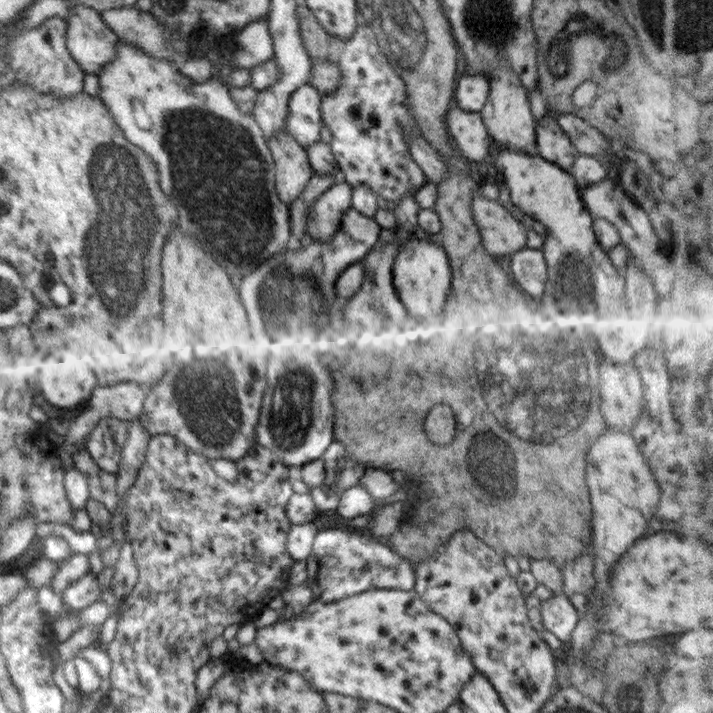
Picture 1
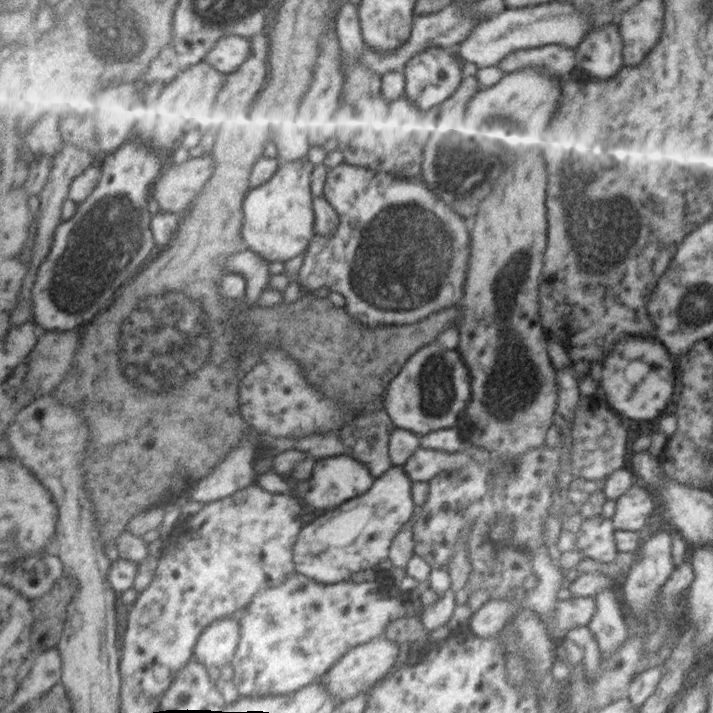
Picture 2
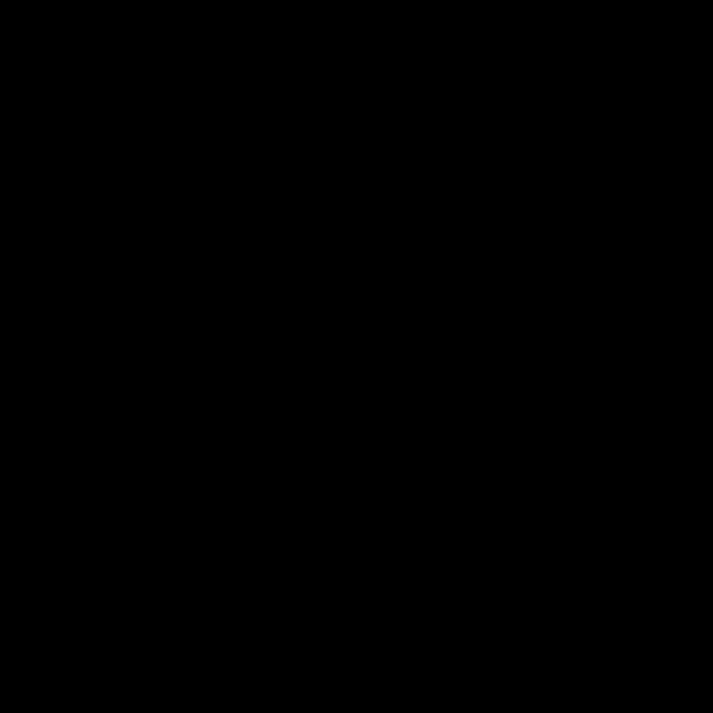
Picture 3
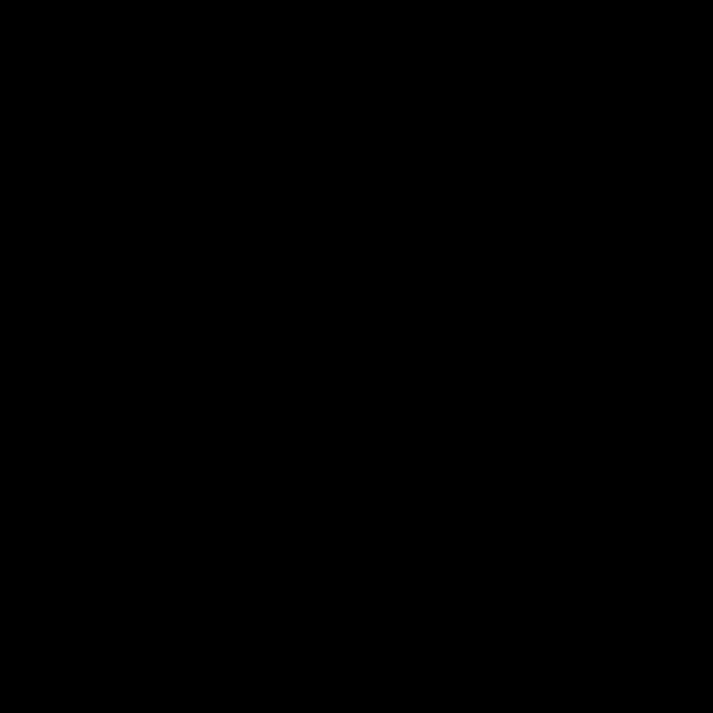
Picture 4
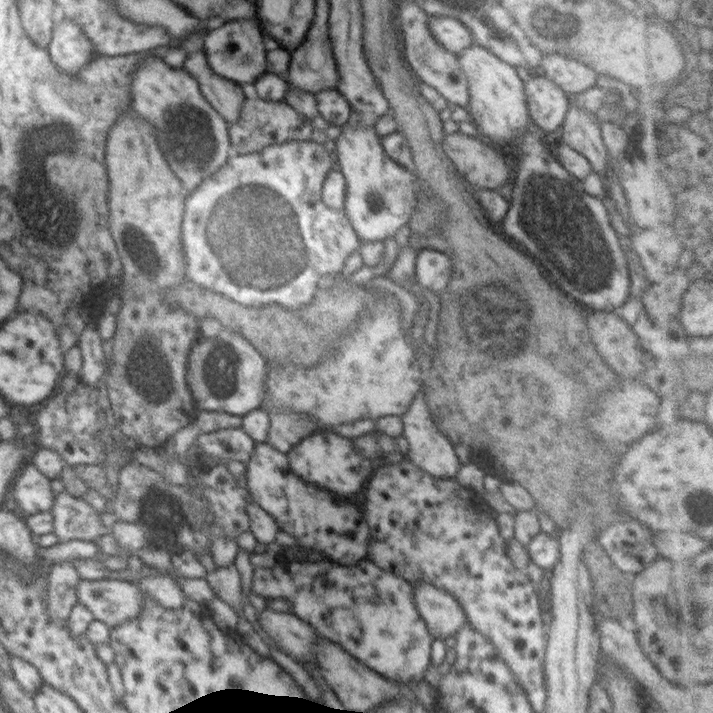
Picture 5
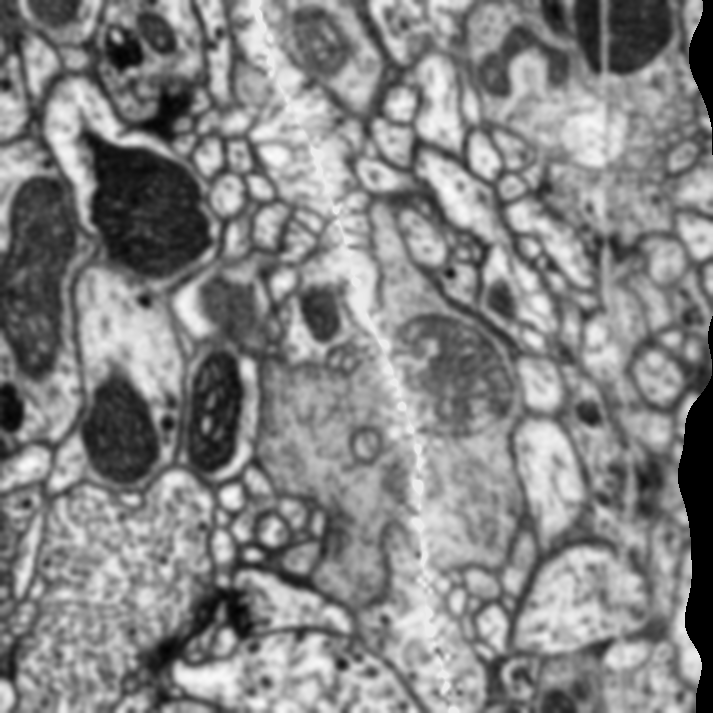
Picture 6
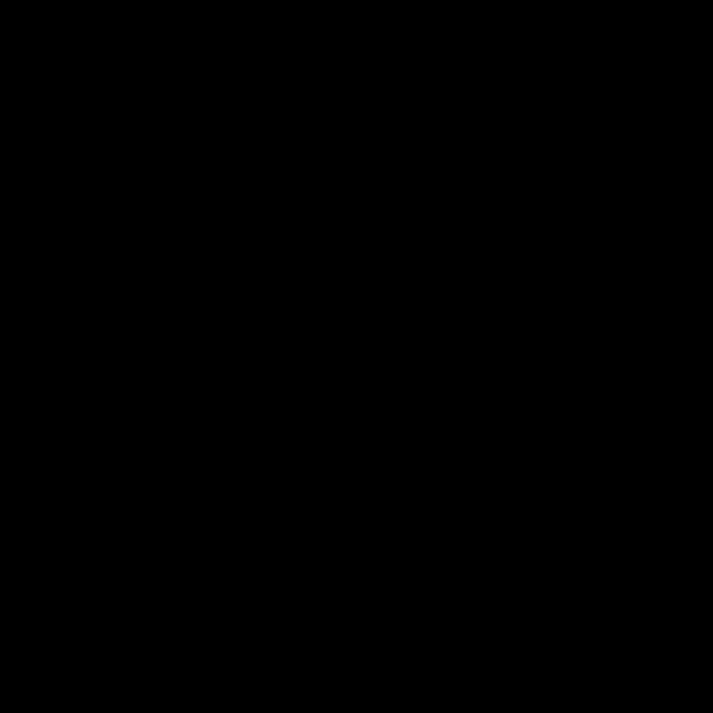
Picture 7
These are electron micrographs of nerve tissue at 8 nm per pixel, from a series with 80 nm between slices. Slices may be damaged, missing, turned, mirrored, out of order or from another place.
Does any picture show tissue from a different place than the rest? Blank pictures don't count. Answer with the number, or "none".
none

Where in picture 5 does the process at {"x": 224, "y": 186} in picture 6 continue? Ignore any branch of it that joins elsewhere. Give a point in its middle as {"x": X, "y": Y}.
{"x": 226, "y": 96}

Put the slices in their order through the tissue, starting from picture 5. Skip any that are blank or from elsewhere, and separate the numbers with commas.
5, 2, 1, 6

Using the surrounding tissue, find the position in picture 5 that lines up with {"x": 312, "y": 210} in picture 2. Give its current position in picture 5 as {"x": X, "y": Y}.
{"x": 345, "y": 188}

